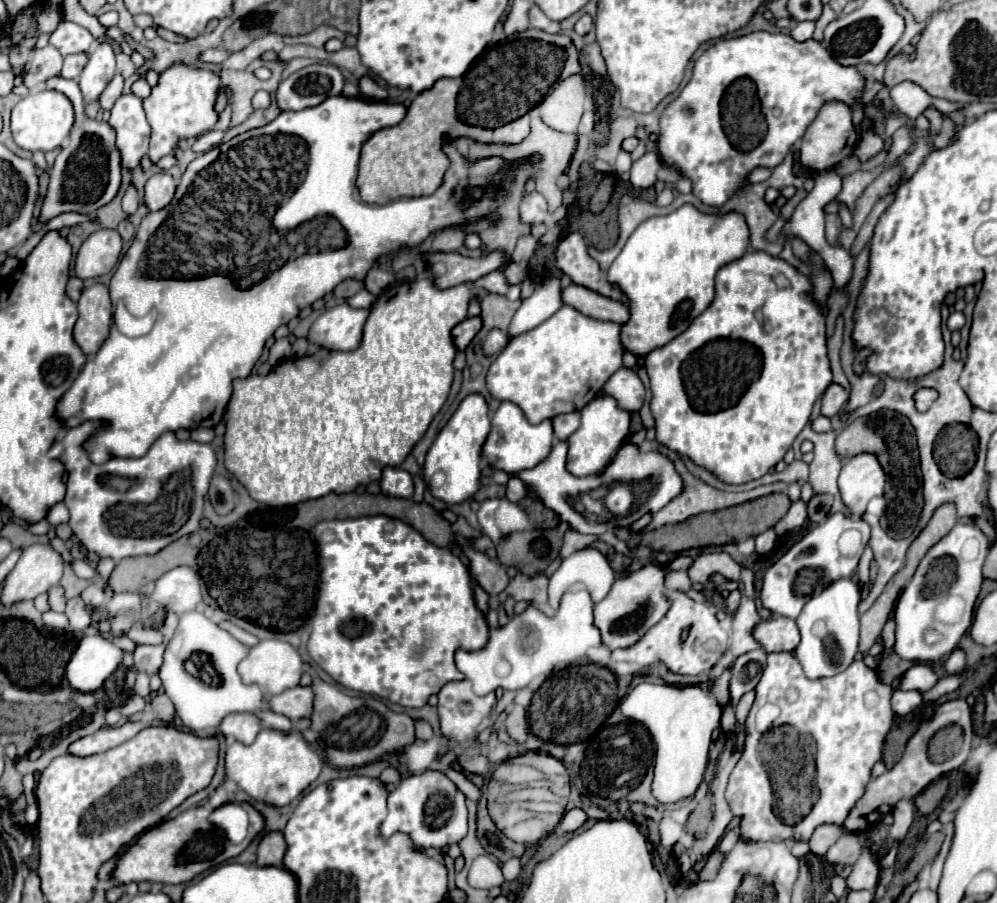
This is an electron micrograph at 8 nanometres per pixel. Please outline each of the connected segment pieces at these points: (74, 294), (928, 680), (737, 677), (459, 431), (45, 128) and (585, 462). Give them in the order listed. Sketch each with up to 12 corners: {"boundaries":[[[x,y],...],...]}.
{"boundaries":[[[72,276],[66,294],[72,302],[80,298],[82,280]],[[914,664],[904,672],[902,690],[930,690],[940,676]],[[756,648],[732,666],[732,706],[754,690],[766,668],[766,652]],[[470,394],[426,452],[424,480],[446,504],[480,486],[490,432],[486,400]],[[56,90],[28,94],[12,110],[24,150],[54,150],[74,124]],[[596,396],[568,436],[566,470],[606,468],[630,428],[616,400]]]}

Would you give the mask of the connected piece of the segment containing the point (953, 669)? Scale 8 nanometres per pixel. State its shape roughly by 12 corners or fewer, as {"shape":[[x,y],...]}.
{"shape":[[954,648],[946,660],[946,672],[958,674],[966,668],[966,652]]}

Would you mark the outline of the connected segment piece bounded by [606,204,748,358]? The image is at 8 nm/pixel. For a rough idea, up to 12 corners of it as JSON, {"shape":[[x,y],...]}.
{"shape":[[690,204],[644,220],[606,272],[636,358],[714,300],[744,216]]}

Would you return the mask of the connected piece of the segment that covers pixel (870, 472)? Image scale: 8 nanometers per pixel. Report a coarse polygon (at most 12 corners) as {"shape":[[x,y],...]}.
{"shape":[[872,454],[852,456],[838,476],[854,516],[884,494],[884,470]]}

